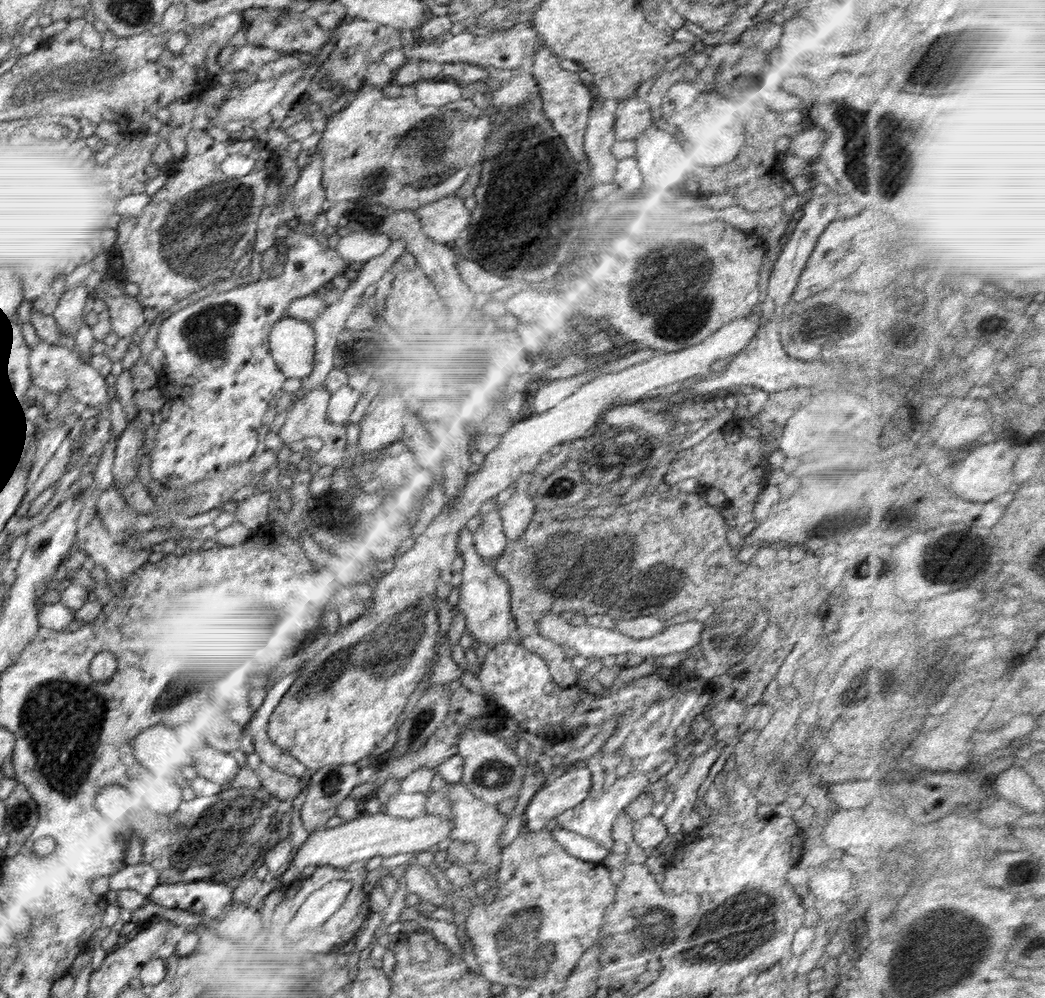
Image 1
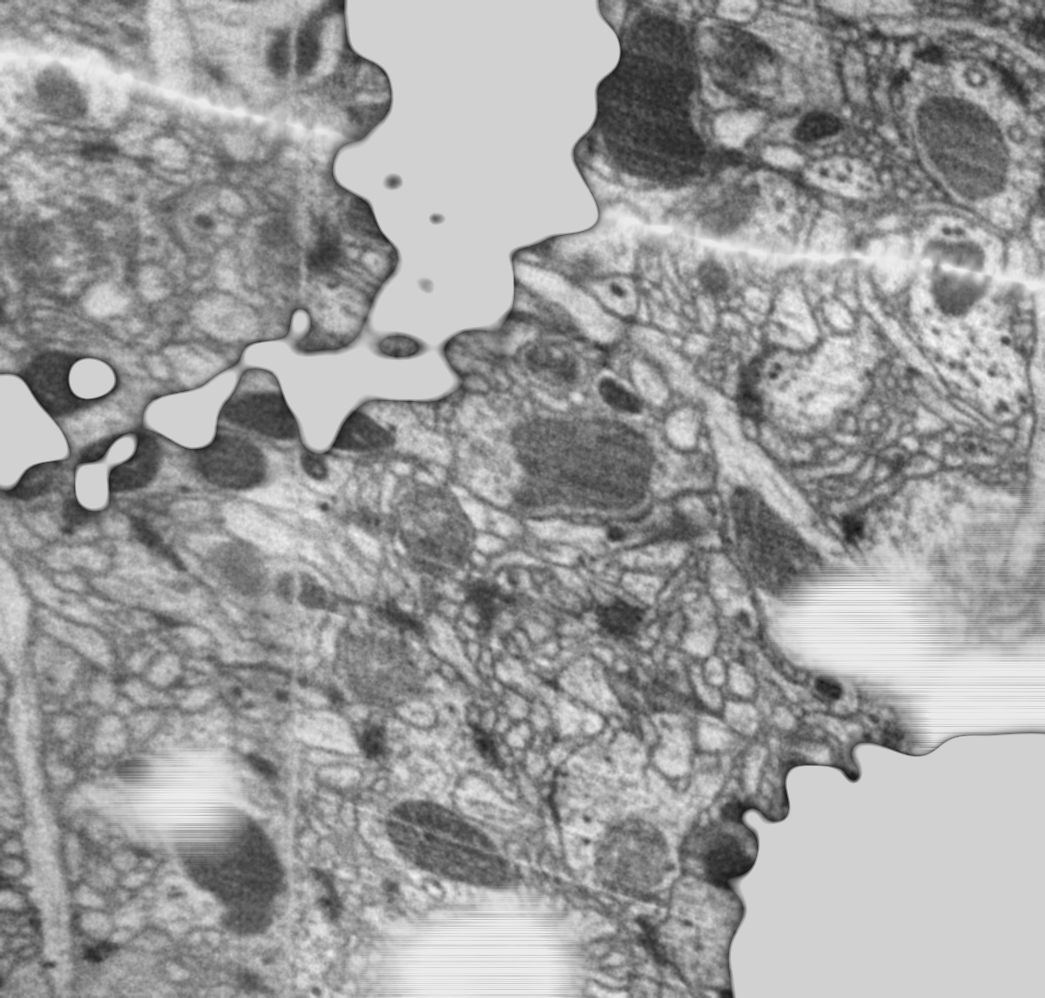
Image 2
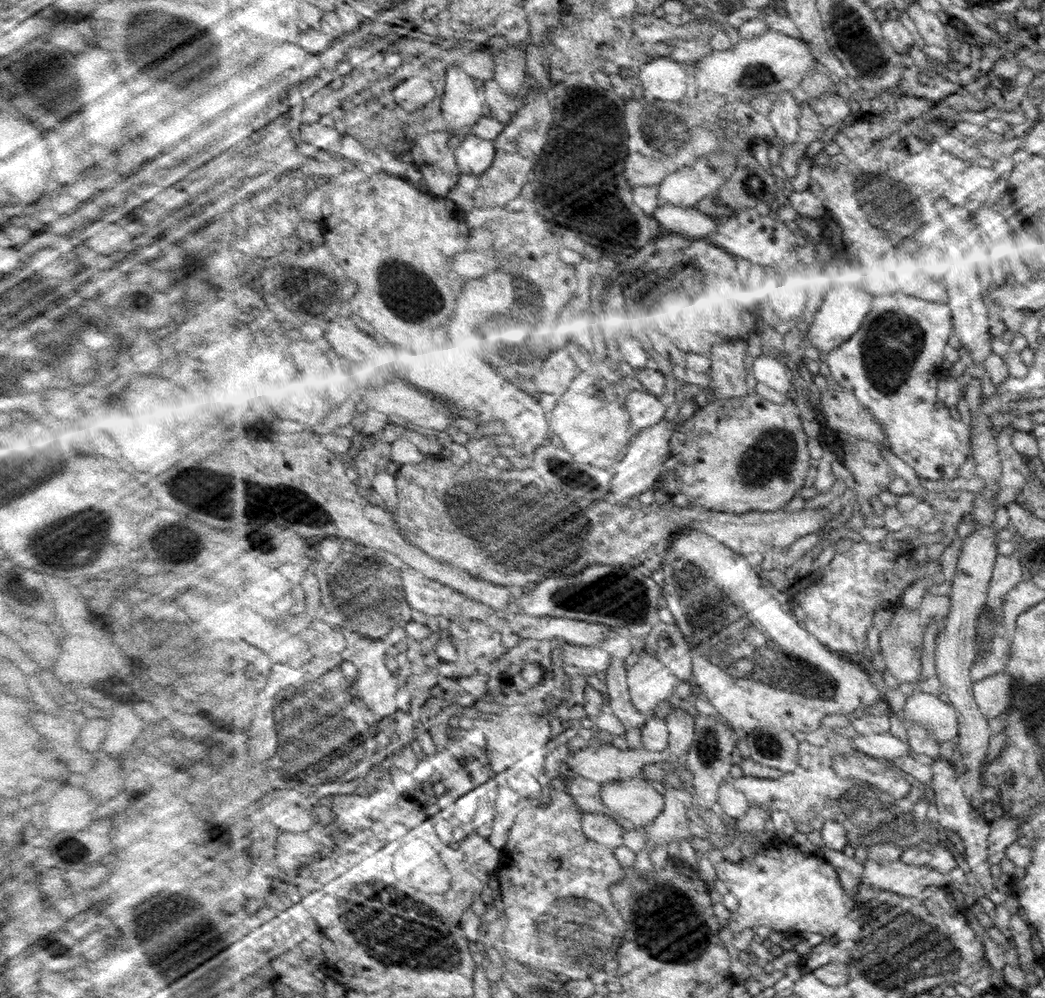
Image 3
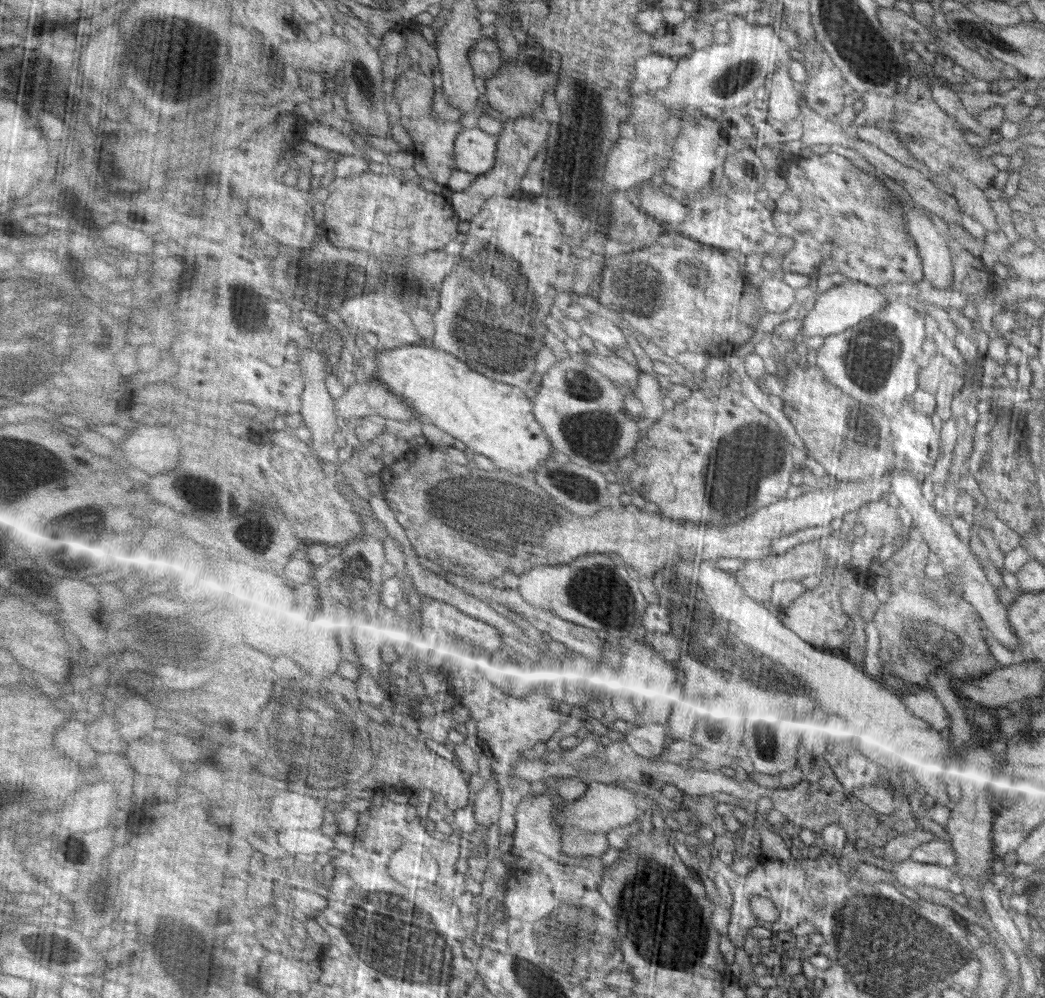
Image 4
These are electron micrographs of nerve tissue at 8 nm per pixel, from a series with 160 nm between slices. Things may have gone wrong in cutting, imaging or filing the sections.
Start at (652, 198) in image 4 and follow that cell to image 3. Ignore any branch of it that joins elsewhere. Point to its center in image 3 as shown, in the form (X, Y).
(689, 222)

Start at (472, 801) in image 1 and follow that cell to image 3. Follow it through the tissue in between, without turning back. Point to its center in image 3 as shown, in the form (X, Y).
(605, 830)

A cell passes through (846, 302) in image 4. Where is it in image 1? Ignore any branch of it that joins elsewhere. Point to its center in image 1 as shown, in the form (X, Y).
(290, 341)

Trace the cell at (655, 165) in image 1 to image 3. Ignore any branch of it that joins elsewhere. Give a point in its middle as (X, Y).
(463, 105)

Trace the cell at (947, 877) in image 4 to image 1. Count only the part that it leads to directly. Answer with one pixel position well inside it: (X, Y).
(240, 924)

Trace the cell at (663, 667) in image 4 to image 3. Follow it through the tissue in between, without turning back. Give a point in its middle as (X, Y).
(650, 683)

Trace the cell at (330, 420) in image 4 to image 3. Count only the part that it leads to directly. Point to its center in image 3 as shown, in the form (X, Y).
(318, 368)

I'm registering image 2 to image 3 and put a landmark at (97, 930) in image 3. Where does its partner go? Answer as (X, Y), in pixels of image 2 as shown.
(150, 851)

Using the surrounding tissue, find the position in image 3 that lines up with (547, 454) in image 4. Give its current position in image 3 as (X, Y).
(561, 455)

